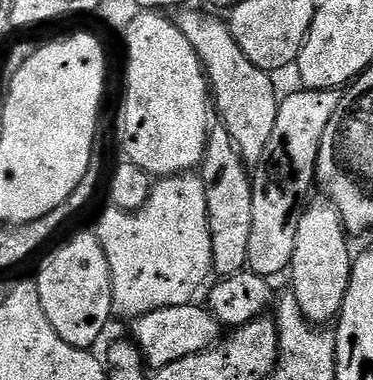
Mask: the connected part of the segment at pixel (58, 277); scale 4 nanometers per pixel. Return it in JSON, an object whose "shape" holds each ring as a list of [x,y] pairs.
{"shape":[[[97,232],[78,233],[59,249],[52,250],[38,269],[40,307],[44,307],[44,315],[48,315],[48,323],[52,323],[56,335],[77,349],[93,350],[110,316],[116,313],[110,274],[112,261],[106,258],[106,253],[107,246],[102,244]]]}

